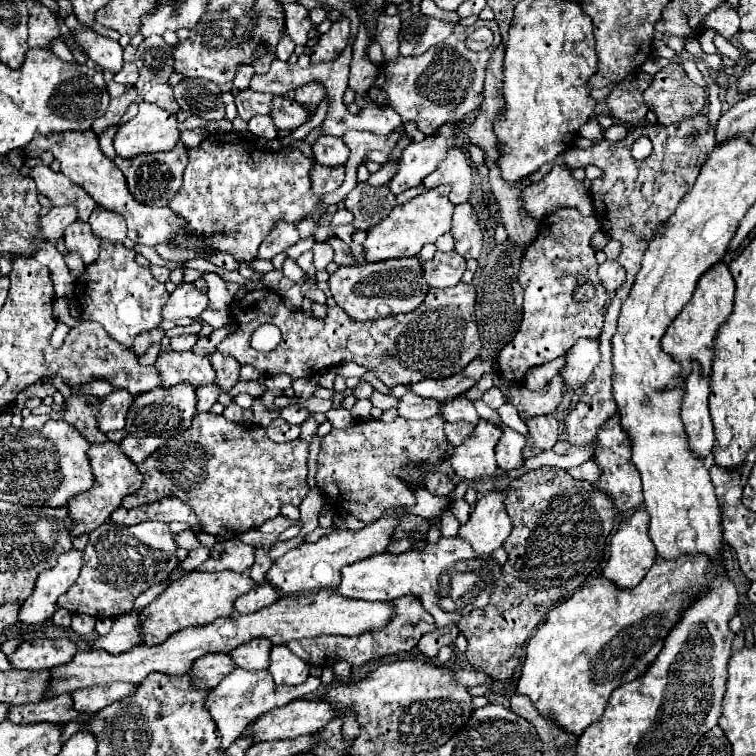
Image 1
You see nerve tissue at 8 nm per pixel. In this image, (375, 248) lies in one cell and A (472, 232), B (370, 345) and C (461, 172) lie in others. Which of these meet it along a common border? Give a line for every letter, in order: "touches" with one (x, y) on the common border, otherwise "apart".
A: touches (451, 218)
B: apart
C: touches (448, 192)

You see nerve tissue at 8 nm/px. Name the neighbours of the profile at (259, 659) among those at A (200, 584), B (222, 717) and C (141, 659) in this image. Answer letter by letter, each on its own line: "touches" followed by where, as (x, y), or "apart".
A: apart
B: touches (252, 669)
C: touches (252, 639)

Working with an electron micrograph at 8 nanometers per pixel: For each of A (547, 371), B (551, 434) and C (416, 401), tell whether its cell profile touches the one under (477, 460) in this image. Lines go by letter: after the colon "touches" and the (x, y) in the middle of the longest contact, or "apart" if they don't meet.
A: apart
B: apart
C: apart

